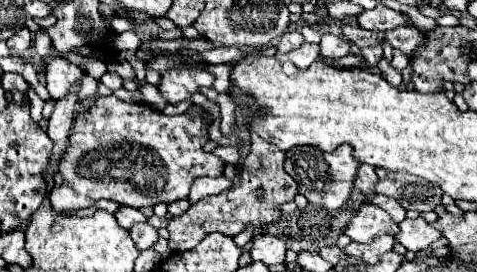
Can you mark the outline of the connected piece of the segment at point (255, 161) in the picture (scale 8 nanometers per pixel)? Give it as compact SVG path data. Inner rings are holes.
M248 137L248 139L250 139L250 153L242 161L236 185L232 185L230 189L226 189L224 193L220 193L216 197L206 197L196 203L190 203L188 211L184 211L180 217L172 217L168 221L168 231L170 231L168 245L172 251L194 249L198 245L198 241L202 239L202 235L208 235L214 231L234 237L240 231L244 231L248 223L252 223L254 227L274 223L280 219L280 211L276 205L282 205L282 203L288 203L294 199L296 181L282 169L284 153L278 147L262 141L262 137ZM258 187L264 189L262 201L258 201L258 197L256 197Z

